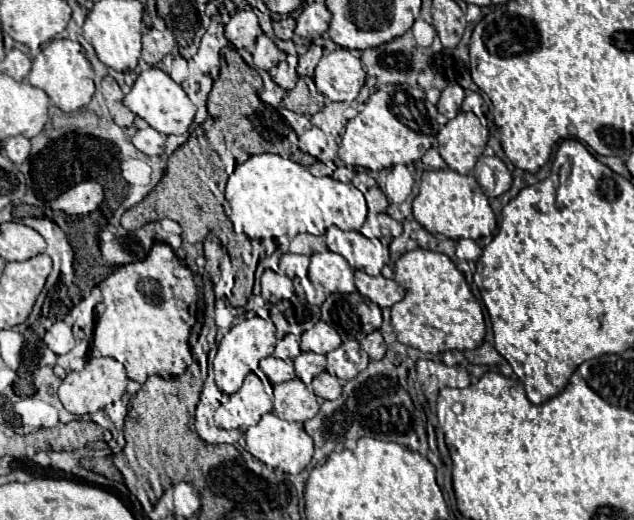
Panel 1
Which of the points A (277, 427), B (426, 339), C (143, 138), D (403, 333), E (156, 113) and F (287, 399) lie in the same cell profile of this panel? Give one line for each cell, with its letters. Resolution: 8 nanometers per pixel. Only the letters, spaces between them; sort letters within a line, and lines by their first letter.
A
B D
C
E
F

